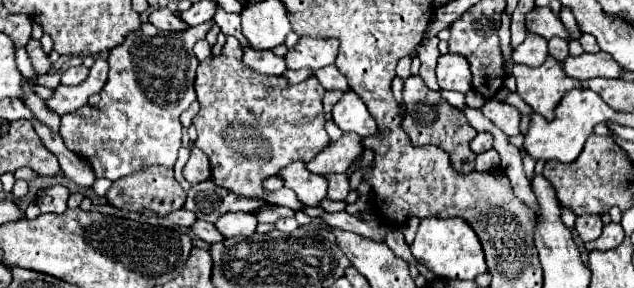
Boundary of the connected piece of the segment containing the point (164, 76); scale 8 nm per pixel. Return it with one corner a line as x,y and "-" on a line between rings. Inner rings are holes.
214,20
188,28
182,34
166,34
146,22
122,46
110,50
110,74
102,88
100,104
64,114
60,130
66,148
90,162
96,178
120,180
156,164
174,166
182,136
178,116
196,100
194,78
198,60
192,46
206,36
212,24

